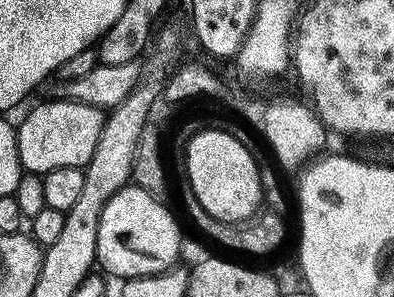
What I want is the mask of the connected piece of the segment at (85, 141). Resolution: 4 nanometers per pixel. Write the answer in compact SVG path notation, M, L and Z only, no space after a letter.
M59 98L36 105L23 118L22 124L17 125L18 149L23 169L27 173L45 174L64 166L82 168L89 164L96 150L96 142L100 142L100 130L105 121L103 109L75 100Z

